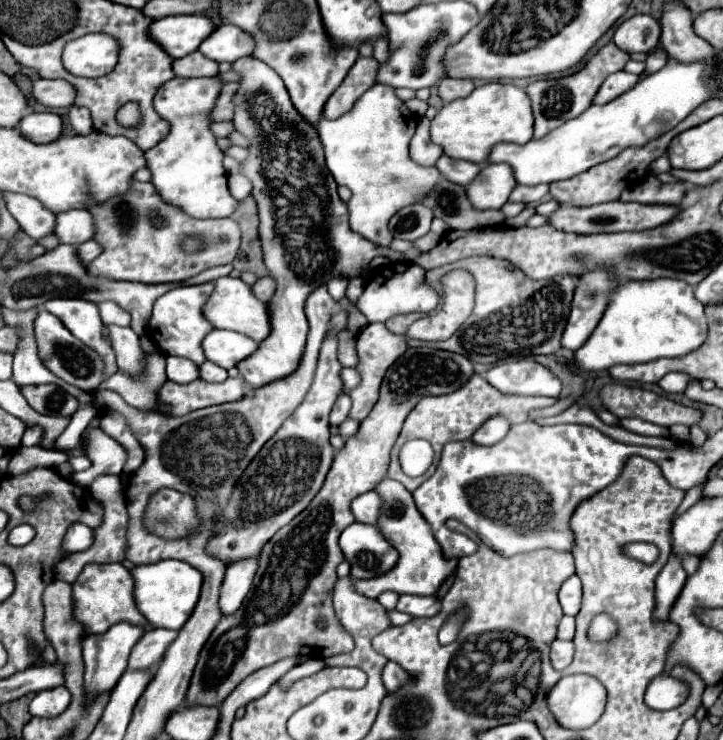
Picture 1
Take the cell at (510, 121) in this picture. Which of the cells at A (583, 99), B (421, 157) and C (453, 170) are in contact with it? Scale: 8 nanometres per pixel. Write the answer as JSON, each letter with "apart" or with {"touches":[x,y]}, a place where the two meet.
{"A":{"touches":[531,110]},"B":{"touches":[431,139]},"C":{"touches":[462,159]}}

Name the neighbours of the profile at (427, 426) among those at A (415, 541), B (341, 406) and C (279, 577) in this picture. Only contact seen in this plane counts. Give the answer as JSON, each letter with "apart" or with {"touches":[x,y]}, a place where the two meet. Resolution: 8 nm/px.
{"A":{"touches":[398,482]},"B":"apart","C":{"touches":[412,409]}}

